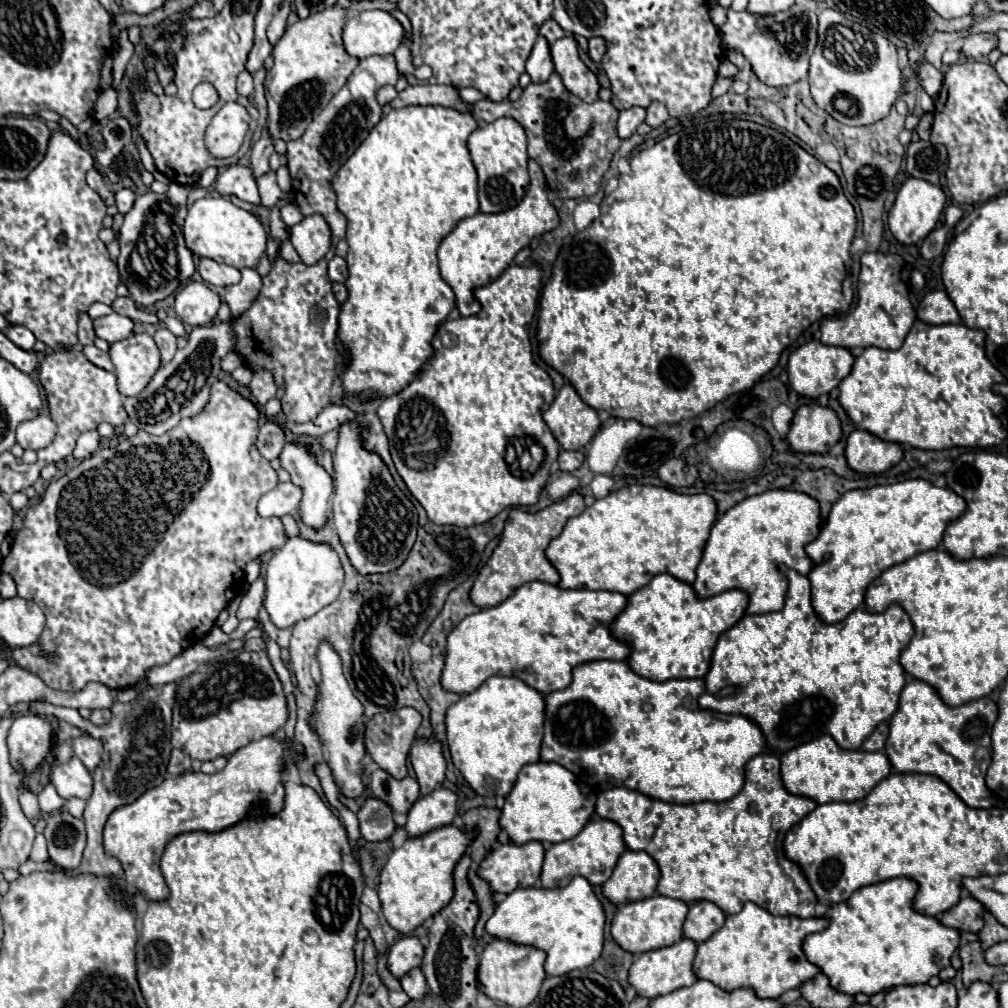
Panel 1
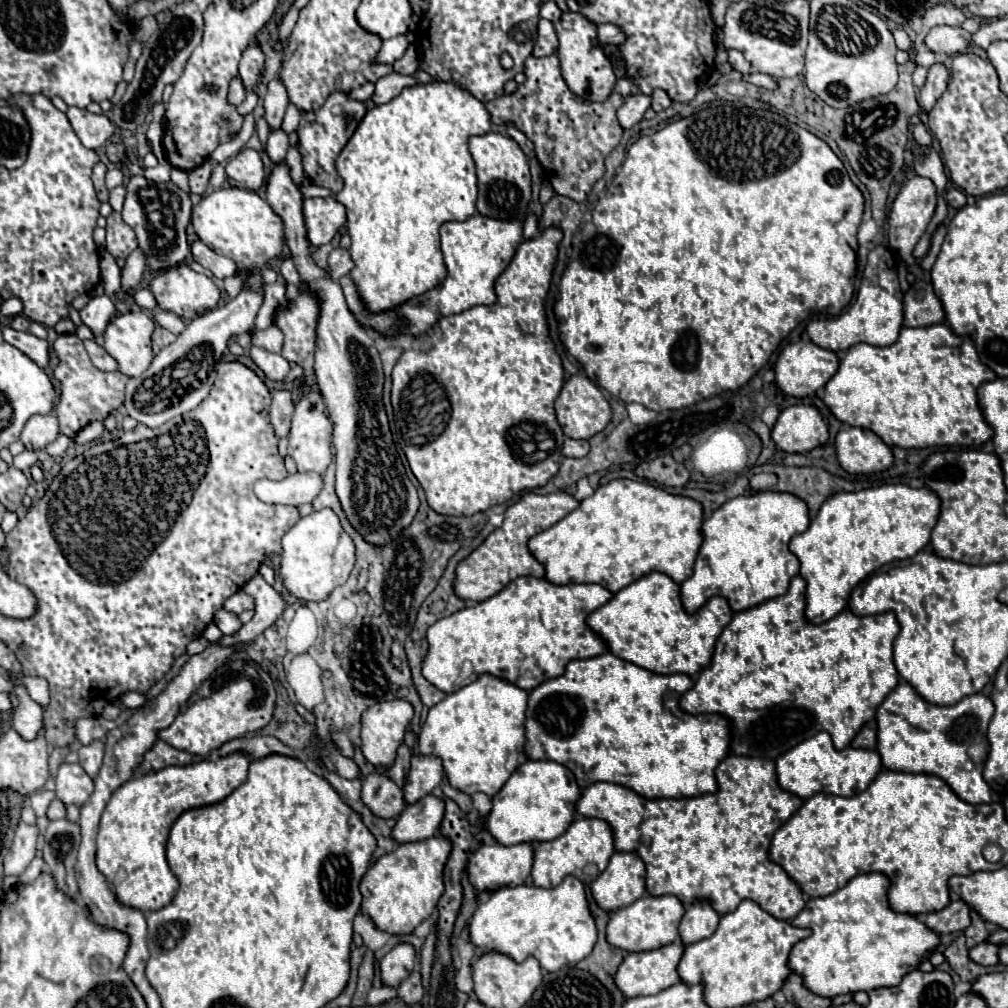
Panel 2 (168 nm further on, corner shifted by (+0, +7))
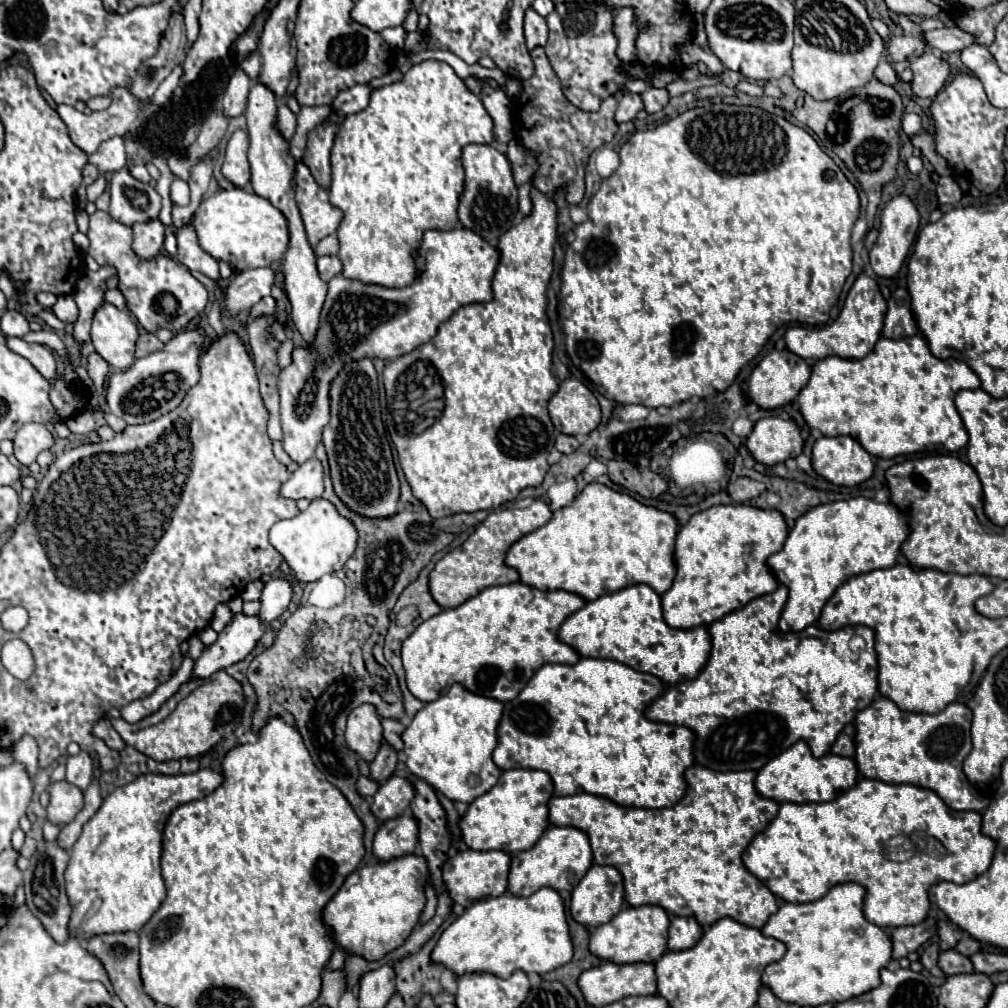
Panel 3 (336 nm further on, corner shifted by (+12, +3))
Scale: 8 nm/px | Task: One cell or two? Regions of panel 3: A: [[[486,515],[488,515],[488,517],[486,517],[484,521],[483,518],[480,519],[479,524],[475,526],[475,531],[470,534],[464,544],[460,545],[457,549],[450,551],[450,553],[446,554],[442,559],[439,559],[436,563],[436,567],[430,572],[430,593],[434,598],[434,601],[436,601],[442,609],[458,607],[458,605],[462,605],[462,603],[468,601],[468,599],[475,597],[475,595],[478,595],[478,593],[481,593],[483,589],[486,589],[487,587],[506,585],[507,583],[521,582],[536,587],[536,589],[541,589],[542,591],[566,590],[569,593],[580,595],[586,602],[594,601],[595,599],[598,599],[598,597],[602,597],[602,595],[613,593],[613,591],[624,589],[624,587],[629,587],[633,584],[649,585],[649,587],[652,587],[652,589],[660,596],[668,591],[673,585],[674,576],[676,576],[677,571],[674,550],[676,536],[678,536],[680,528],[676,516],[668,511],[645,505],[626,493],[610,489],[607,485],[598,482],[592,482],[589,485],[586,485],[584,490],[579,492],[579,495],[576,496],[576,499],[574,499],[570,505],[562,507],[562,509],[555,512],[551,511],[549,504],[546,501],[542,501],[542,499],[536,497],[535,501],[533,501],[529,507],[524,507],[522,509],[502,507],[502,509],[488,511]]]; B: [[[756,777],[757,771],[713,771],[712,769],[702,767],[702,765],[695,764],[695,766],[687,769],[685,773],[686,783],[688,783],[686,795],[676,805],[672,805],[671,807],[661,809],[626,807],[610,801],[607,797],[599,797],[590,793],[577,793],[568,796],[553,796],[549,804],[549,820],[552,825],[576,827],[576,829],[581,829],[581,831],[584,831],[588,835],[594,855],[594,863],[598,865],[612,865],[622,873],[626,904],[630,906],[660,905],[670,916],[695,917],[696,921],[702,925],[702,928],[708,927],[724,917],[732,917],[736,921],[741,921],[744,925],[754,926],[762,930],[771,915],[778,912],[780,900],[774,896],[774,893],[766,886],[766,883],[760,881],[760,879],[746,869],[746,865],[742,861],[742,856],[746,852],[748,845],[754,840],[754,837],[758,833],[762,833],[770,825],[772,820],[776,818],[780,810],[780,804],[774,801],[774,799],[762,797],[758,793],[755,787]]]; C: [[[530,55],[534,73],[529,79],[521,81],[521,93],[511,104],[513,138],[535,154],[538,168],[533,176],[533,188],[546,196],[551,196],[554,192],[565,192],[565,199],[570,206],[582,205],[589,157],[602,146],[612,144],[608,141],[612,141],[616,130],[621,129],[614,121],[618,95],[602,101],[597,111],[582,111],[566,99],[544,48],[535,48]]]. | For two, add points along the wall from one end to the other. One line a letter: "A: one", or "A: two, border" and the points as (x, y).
A: two, border (553, 512), (542, 526), (521, 536), (506, 551), (504, 560), (517, 572), (520, 581)
B: one
C: one

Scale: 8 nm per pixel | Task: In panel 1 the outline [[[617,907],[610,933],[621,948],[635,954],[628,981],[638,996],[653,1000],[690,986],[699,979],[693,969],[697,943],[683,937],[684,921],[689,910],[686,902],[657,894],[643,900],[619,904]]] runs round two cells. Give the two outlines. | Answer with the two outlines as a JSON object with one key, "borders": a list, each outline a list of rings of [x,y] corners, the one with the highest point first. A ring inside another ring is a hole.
{"borders":[[[[657,894],[643,900],[630,901],[617,905],[610,933],[621,948],[631,954],[649,952],[665,946],[676,944],[683,937],[683,927],[688,915],[689,905],[682,900]]],[[[682,937],[679,942],[671,946],[638,953],[630,967],[628,981],[636,989],[638,996],[650,1000],[684,988],[684,986],[690,986],[699,979],[693,969],[696,953],[697,943],[686,937]]]]}

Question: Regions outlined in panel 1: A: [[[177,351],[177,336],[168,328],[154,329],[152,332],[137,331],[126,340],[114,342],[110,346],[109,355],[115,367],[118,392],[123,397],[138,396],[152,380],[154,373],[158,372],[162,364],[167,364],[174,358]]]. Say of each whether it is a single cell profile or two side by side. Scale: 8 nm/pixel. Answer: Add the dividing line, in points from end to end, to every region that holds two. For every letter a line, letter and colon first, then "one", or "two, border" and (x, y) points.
A: two, border (152, 332), (152, 339), (163, 362)

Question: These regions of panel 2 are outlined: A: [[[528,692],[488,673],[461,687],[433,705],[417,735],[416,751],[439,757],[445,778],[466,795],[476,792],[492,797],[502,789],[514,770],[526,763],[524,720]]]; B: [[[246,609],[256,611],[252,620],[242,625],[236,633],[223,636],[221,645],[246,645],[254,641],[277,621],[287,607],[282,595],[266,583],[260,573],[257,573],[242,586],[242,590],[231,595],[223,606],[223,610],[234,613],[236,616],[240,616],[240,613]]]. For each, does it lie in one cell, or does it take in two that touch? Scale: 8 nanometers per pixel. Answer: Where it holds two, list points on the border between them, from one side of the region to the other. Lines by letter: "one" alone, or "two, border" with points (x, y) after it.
A: one
B: two, border (240, 590), (246, 592), (253, 599), (255, 609)

